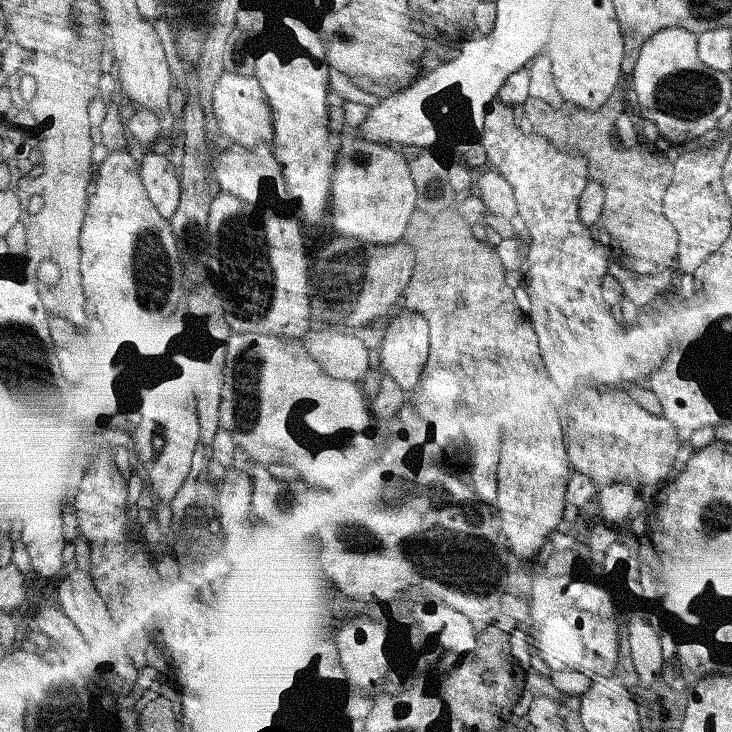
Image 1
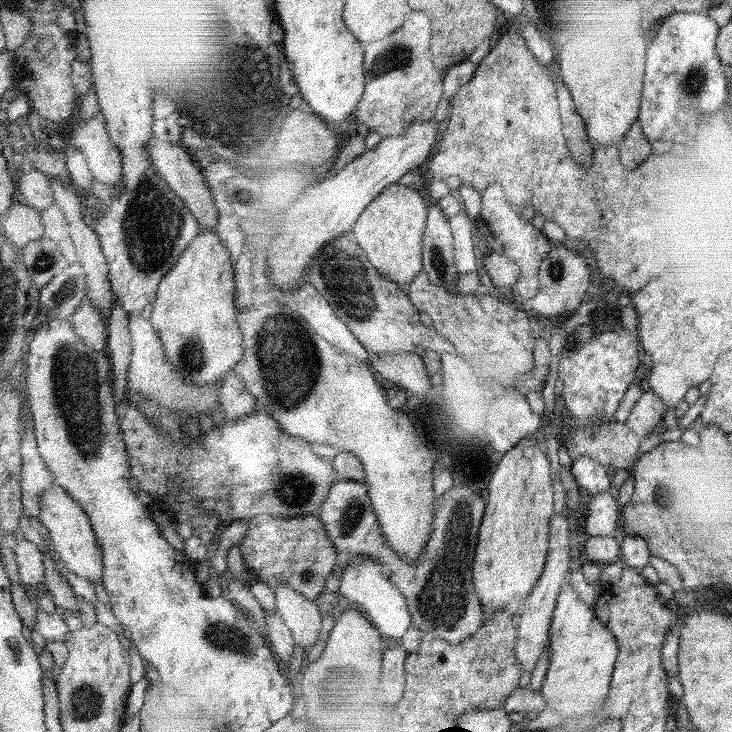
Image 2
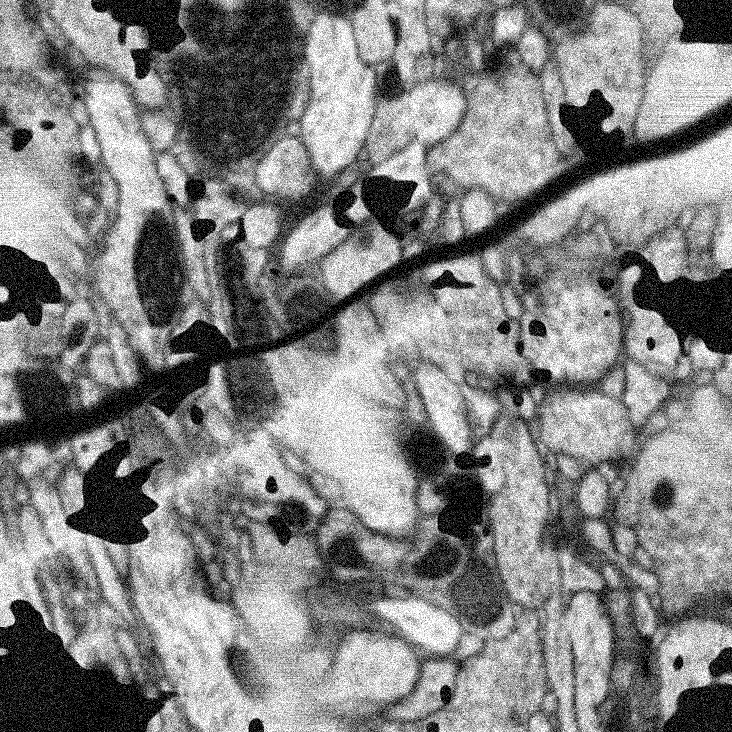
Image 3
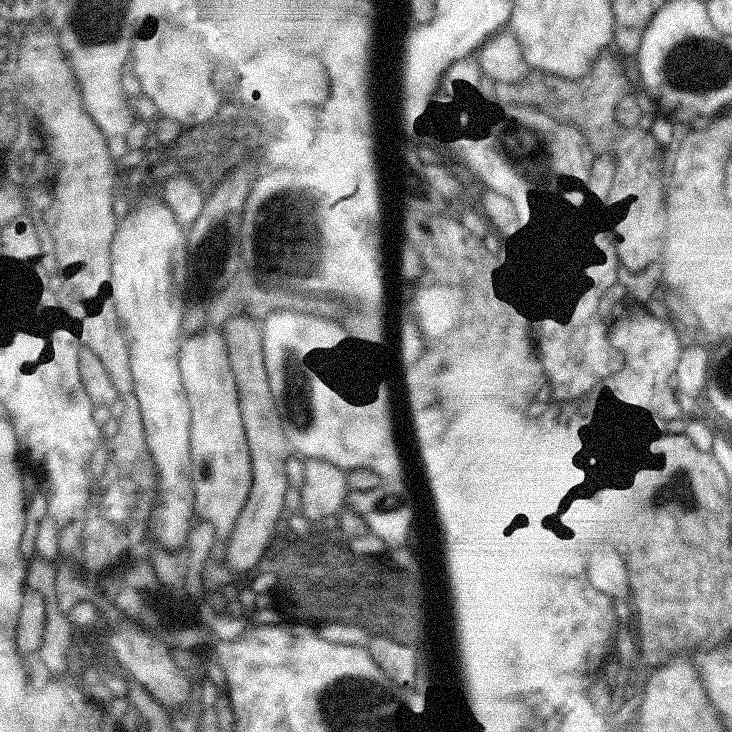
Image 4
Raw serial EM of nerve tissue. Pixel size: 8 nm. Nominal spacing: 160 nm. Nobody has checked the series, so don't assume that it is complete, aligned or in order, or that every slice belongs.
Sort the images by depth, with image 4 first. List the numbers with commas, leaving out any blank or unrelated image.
4, 1, 3, 2

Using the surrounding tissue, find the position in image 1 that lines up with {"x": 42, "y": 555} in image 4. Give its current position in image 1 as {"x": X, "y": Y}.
{"x": 10, "y": 546}

